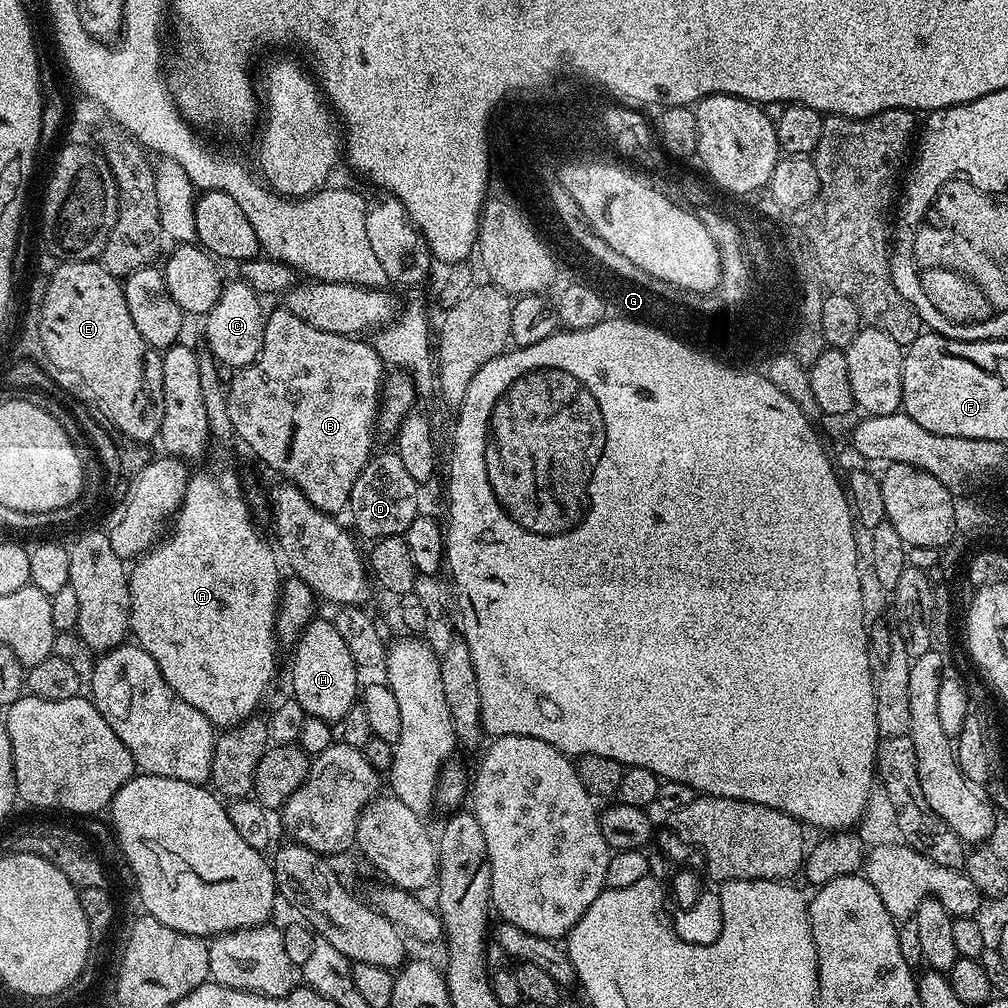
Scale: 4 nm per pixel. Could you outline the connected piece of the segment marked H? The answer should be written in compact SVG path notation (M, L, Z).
M314 618L304 627L304 632L294 645L292 656L291 695L300 704L305 716L322 718L329 722L340 721L358 700L356 672L358 666L346 646L346 642L336 632L331 619Z

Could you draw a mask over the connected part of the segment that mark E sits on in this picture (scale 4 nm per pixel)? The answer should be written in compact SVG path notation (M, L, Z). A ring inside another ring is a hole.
M66 260L58 264L47 284L48 289L39 301L44 308L43 338L44 345L47 345L47 363L57 373L74 382L79 391L93 392L99 415L117 433L125 432L129 436L127 439L132 442L155 441L159 421L154 419L154 413L158 404L152 401L152 392L144 377L146 345L142 334L138 334L138 326L134 326L134 318L130 318L130 306L126 306L121 281L110 275L103 264L96 260Z

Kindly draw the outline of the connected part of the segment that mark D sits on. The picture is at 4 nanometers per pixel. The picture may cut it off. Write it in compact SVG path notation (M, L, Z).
M388 450L384 454L373 455L351 488L348 514L351 514L356 526L355 535L360 538L365 536L368 542L403 536L410 523L420 514L418 491L416 480L407 473L406 466L395 451Z

